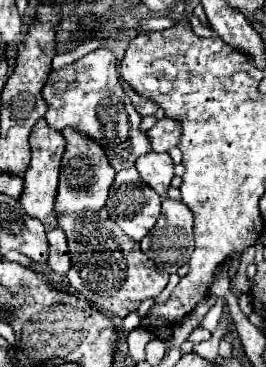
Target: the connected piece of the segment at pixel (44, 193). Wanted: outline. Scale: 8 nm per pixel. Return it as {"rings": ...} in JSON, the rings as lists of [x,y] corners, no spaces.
{"rings":[[[40,119],[30,133],[30,147],[32,147],[32,161],[24,175],[24,191],[22,191],[20,203],[27,215],[39,219],[47,231],[50,231],[58,224],[55,213],[52,213],[52,207],[56,197],[60,161],[66,151],[66,139],[62,137],[62,133],[56,133],[56,129],[52,129],[44,119]]]}

